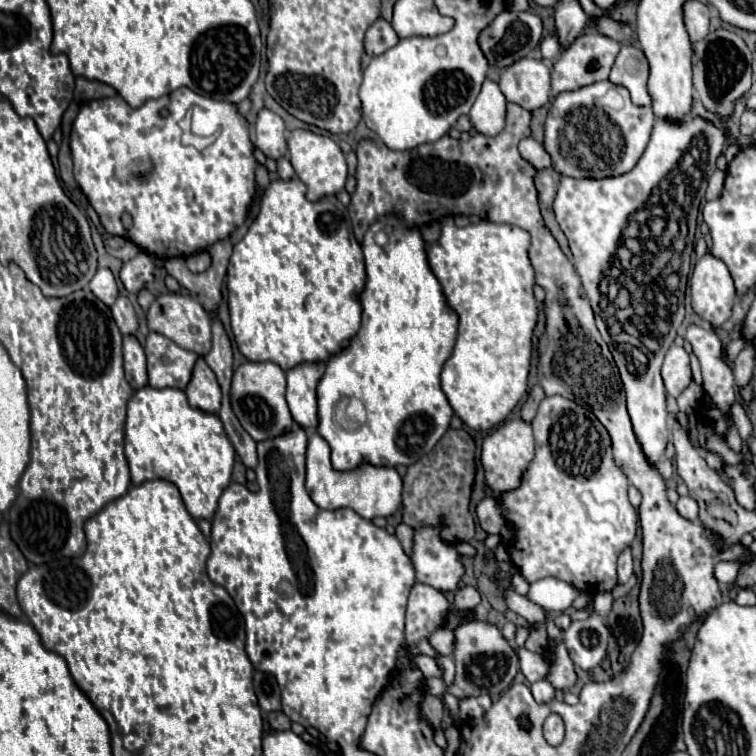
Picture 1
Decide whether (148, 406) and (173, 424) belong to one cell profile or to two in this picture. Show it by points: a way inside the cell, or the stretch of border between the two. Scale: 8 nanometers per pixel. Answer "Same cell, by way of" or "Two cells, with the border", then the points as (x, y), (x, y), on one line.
Same cell, by way of (163, 413)

